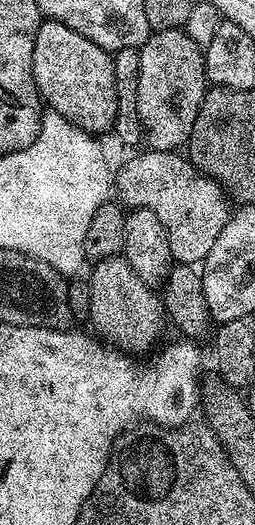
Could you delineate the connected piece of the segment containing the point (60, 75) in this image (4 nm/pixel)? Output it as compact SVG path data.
M45 19L35 33L33 50L33 80L46 108L59 113L71 125L89 132L94 137L101 137L104 131L113 131L113 122L117 116L117 82L113 68L113 56L104 51L95 41L87 41L75 29L67 29L54 19Z

